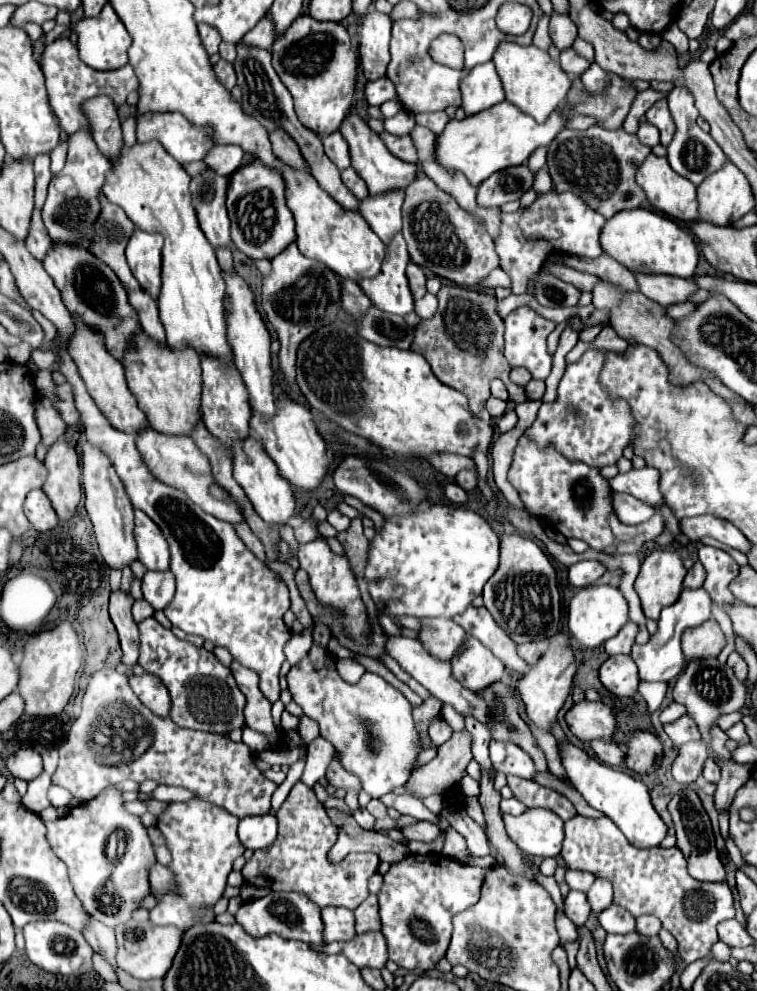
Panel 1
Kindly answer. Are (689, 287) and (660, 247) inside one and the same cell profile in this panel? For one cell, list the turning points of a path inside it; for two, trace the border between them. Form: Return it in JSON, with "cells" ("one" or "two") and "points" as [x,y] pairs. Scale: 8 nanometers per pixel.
{"cells":"two","points":[[631,270],[638,270],[649,274],[671,275],[681,277],[682,279],[687,280],[691,279]]}

